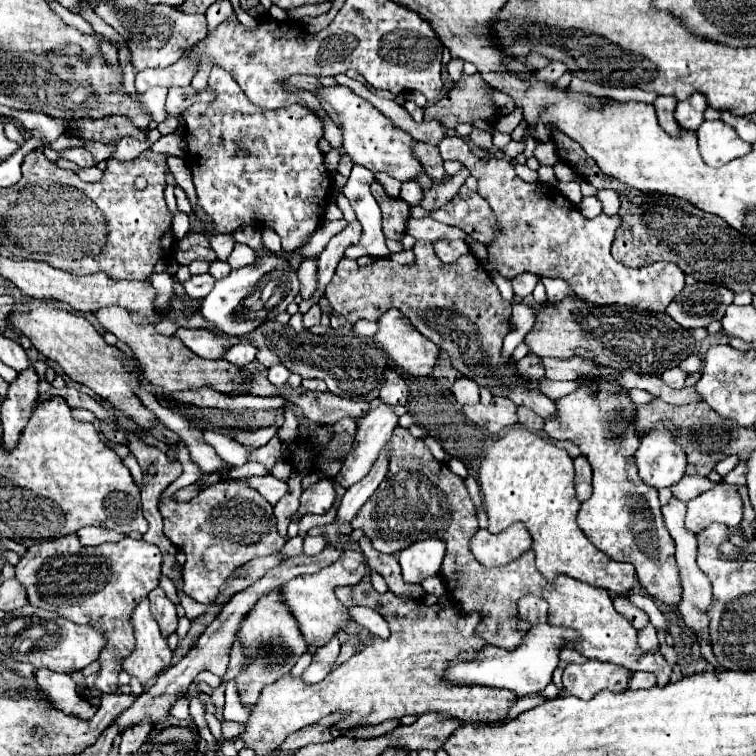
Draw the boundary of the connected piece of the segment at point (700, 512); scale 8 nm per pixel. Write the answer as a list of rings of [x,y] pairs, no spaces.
[[[718,483],[710,491],[688,501],[686,527],[696,533],[710,523],[724,523],[736,527],[742,521],[742,499],[736,485]]]

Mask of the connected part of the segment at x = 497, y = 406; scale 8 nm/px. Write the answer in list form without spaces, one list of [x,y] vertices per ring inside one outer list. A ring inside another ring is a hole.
[[[494,397],[490,405],[466,405],[464,415],[474,421],[478,427],[488,429],[490,433],[500,433],[518,423],[516,405],[506,397]]]

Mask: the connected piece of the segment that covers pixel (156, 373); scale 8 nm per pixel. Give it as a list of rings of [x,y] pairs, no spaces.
[[[108,307],[108,309],[100,309],[96,313],[96,319],[102,323],[102,327],[110,333],[114,333],[122,343],[126,343],[134,357],[138,359],[140,367],[142,367],[142,375],[148,383],[162,387],[166,391],[190,391],[190,389],[198,389],[198,387],[210,387],[218,393],[230,395],[234,393],[242,383],[246,383],[250,377],[242,373],[242,369],[238,369],[236,365],[224,361],[224,359],[202,359],[196,353],[188,351],[180,339],[176,337],[162,337],[156,333],[154,325],[136,325],[132,323],[132,317],[126,309],[120,307]]]

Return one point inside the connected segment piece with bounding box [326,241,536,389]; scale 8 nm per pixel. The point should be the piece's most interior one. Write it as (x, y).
(457, 306)

